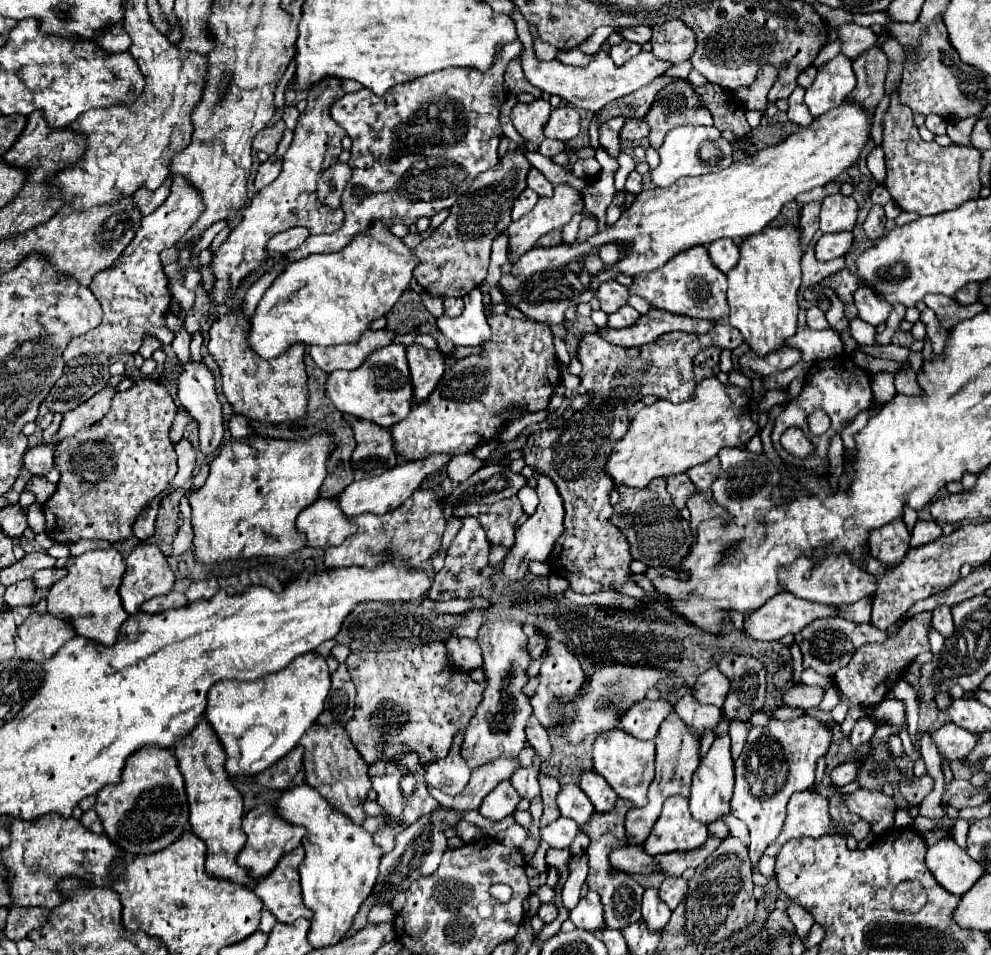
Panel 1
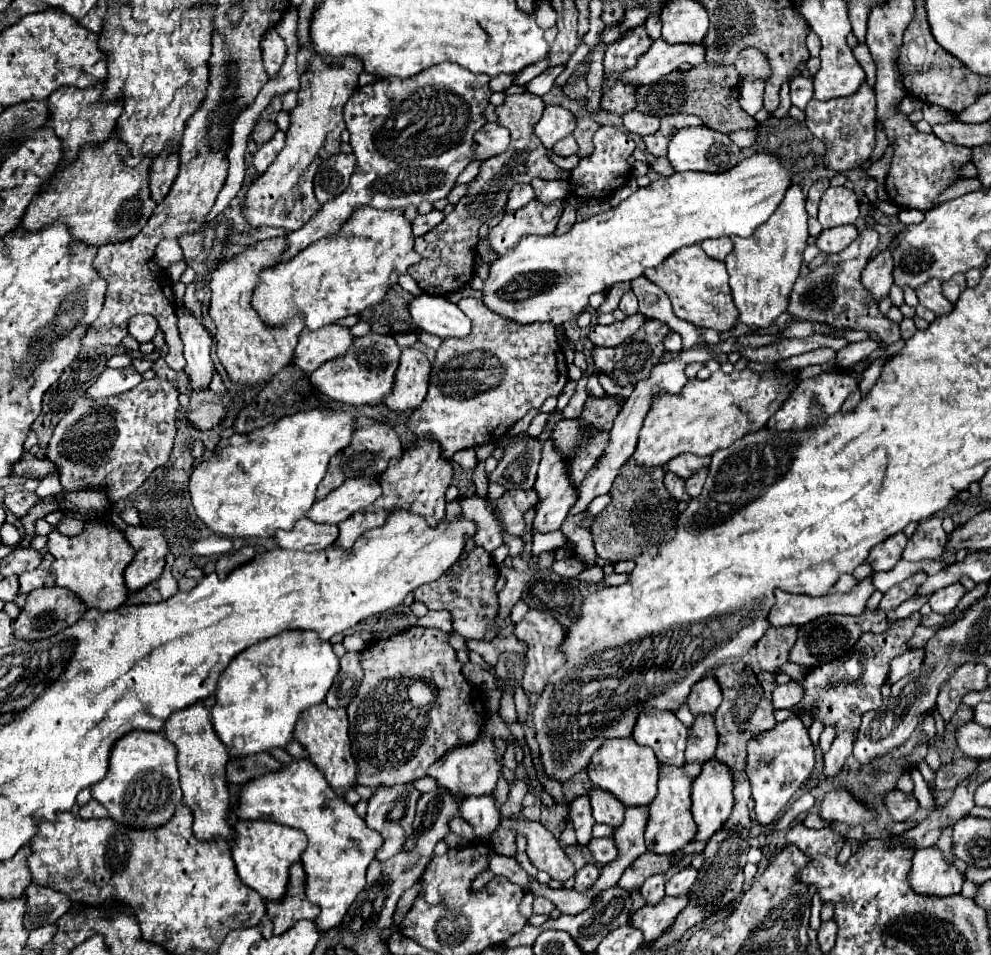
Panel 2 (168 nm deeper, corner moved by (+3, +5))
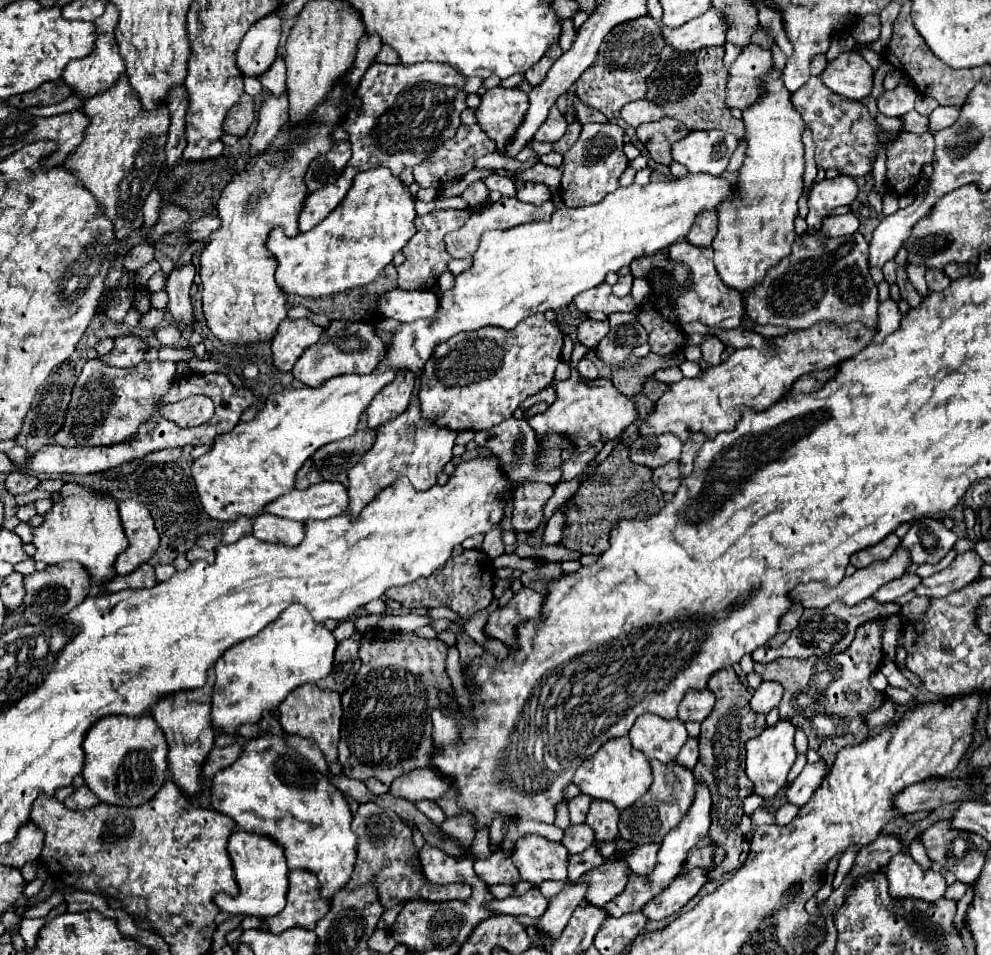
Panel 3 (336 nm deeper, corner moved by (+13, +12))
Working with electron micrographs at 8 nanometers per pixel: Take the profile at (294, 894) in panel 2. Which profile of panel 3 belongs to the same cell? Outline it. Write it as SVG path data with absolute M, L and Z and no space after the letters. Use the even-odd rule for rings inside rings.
M308 870L290 872L290 888L286 900L288 904L280 914L264 920L272 934L282 934L294 926L314 930L318 920L324 918L330 910L330 900L320 896L320 882L316 874Z

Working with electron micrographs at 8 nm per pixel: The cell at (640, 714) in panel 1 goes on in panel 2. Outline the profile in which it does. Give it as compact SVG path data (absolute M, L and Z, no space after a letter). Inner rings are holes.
M642 709L638 713L632 737L638 745L648 745L654 749L660 763L684 765L684 747L688 739L688 729L670 711L662 709Z

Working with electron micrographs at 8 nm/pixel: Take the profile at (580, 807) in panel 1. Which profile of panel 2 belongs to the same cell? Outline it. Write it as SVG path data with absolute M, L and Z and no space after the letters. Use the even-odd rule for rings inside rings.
M588 795L576 797L570 801L570 819L574 823L574 831L576 831L576 839L578 845L586 847L588 841L592 839L592 825L596 823L592 817L592 807L590 807L590 799Z

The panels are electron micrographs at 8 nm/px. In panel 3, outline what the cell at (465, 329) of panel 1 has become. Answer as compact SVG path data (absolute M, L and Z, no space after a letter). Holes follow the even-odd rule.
M394 288L382 294L376 302L382 316L394 318L398 322L414 322L420 318L432 318L436 314L436 294L424 290L400 290Z

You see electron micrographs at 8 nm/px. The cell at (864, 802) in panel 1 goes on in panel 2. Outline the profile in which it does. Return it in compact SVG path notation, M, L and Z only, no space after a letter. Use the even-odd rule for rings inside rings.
M892 789L890 793L886 793L882 797L882 803L894 821L908 821L912 817L912 813L918 809L916 797L906 795L900 789Z

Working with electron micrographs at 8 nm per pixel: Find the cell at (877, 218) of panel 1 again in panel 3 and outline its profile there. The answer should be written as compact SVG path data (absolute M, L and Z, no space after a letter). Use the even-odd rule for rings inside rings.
M820 232L800 234L792 244L792 252L770 268L764 280L744 298L748 318L756 324L786 326L790 330L810 328L820 320L844 320L838 322L840 326L864 322L872 328L878 322L878 288L868 270L868 242L860 232L844 238L828 238Z

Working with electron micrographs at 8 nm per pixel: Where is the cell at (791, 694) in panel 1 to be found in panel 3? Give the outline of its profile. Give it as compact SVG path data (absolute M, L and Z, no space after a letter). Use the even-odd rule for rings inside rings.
M762 682L754 692L750 706L754 712L768 714L772 708L780 704L780 698L782 698L782 686L778 682Z

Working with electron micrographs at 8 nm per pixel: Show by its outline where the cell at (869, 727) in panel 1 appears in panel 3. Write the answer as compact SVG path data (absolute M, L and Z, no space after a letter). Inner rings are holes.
M824 762L804 766L802 774L790 784L790 788L786 788L786 800L794 806L804 806L812 798L814 790L822 784L824 774L826 774Z

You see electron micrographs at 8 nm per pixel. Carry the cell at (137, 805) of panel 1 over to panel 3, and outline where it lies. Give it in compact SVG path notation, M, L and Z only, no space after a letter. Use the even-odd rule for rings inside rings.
M152 714L104 716L86 732L82 748L86 754L82 776L86 786L94 790L102 802L116 806L140 806L148 802L148 798L152 798L164 784L168 744Z

